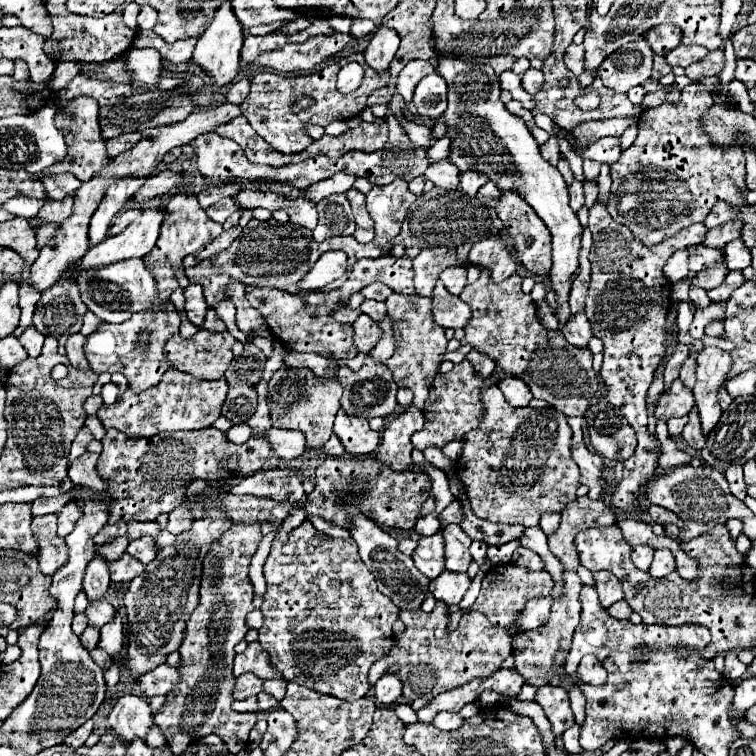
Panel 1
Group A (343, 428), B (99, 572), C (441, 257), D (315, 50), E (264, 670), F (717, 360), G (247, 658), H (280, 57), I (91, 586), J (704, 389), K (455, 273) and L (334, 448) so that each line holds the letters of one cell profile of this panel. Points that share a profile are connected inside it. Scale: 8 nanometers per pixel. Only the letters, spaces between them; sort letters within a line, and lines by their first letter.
A
B I
C
D H
E G
F J
K
L

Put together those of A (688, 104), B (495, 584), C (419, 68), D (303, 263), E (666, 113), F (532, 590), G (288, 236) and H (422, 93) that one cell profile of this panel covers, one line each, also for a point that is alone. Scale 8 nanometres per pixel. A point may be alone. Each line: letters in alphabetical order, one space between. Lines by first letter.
A E
B F
C
D G
H

